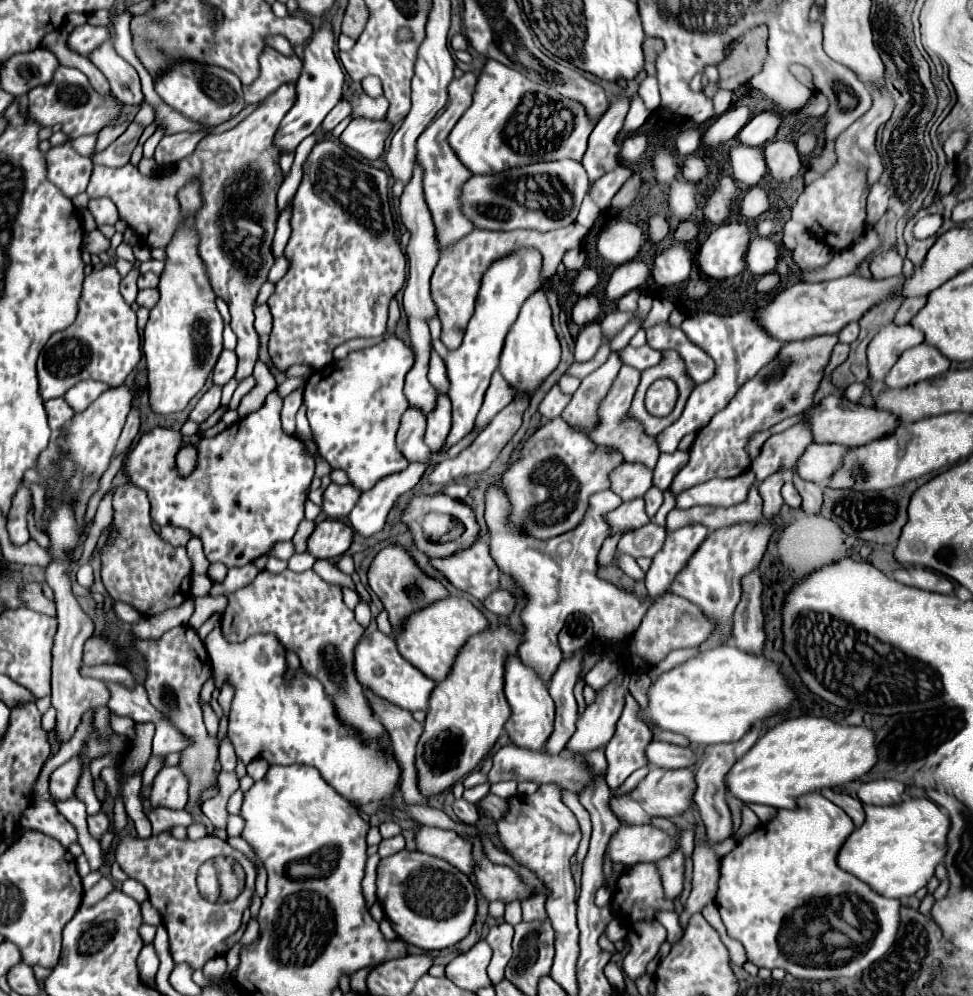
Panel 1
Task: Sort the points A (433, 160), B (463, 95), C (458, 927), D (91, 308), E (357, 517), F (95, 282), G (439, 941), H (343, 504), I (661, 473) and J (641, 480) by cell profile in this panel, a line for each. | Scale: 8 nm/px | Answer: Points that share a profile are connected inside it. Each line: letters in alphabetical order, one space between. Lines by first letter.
A B
C G
D F
E
H
I
J

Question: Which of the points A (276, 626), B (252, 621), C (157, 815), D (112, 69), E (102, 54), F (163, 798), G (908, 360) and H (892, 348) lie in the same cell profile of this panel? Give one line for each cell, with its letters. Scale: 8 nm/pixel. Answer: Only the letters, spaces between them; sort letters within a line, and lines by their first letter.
A B
C
D E
F
G
H

